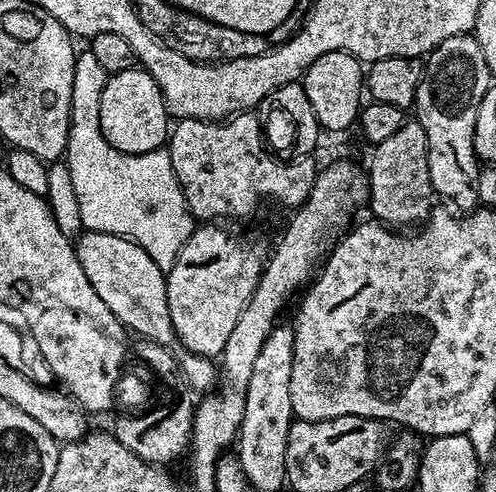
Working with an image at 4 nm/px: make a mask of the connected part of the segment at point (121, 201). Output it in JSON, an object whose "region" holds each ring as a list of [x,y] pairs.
{"region":[[[82,52],[74,59],[70,135],[64,161],[71,170],[73,187],[80,204],[80,220],[87,230],[119,234],[135,242],[163,272],[169,272],[180,256],[180,248],[196,228],[196,219],[184,200],[176,180],[169,149],[128,155],[108,144],[100,128],[100,96],[108,75],[96,56]]]}

